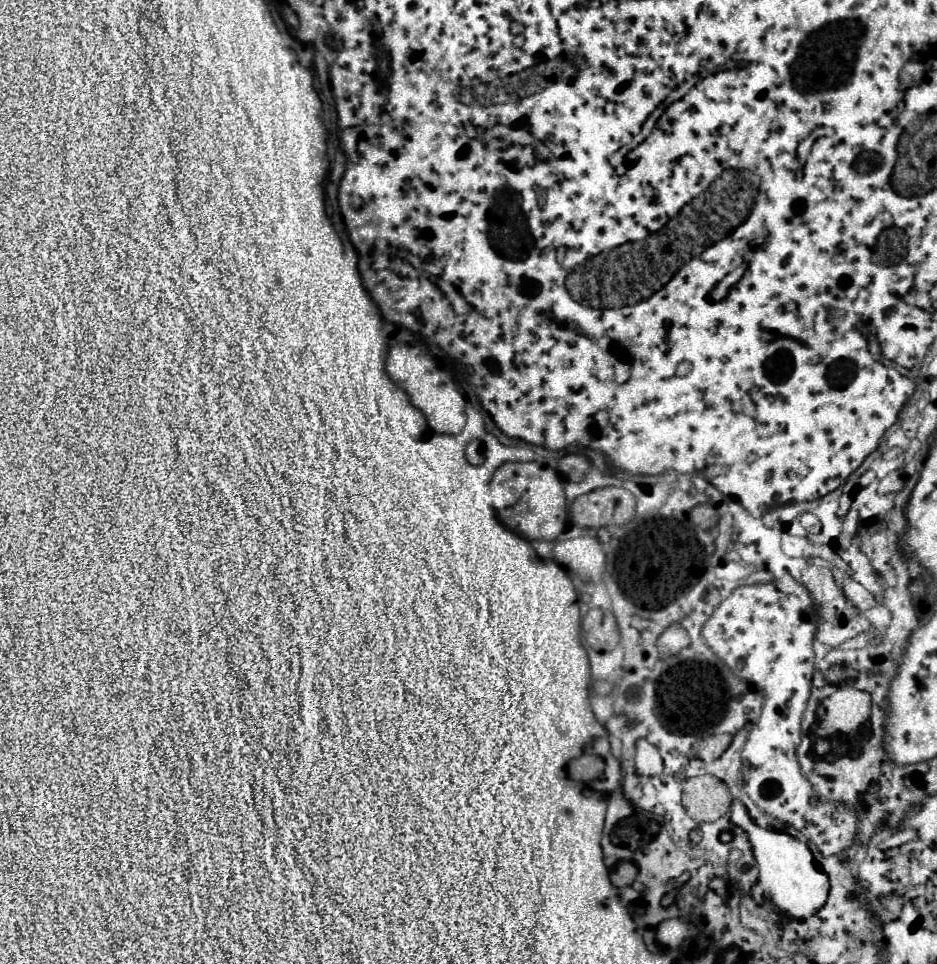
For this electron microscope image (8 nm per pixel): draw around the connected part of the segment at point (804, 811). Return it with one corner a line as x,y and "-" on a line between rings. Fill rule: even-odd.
791,576
769,584
741,586
723,600
705,622
701,636
705,644
731,668
731,672
751,682
763,692
763,708
755,720
743,748
741,786
743,792
771,818
793,826
825,856
849,848
857,834
857,816
841,804
829,804
833,820
821,820
823,802
811,804
813,788
801,774
795,748
801,734
801,718
809,700
815,670
813,636
817,624
807,624
813,600
803,584

